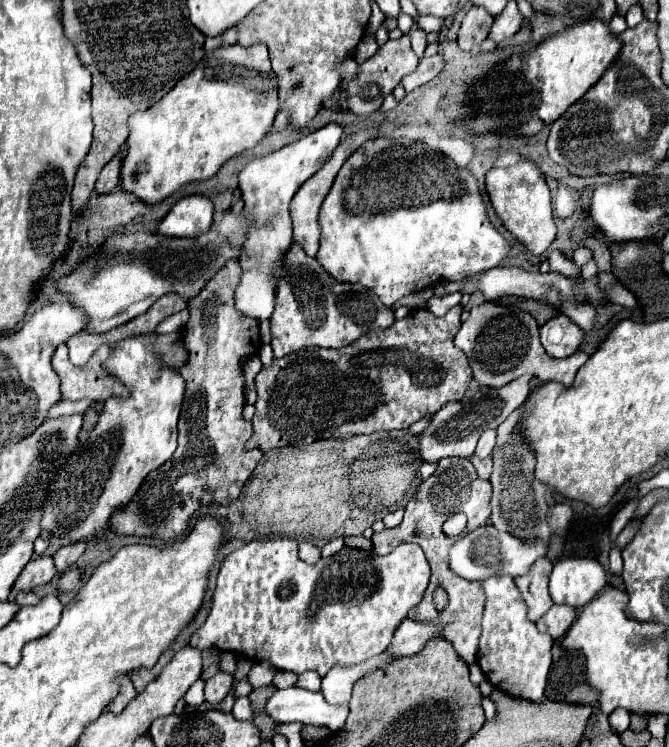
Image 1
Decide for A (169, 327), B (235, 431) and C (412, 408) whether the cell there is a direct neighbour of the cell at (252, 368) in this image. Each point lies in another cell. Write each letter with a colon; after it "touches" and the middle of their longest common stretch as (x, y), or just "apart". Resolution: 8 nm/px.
A: apart
B: touches (244, 376)
C: touches (255, 386)

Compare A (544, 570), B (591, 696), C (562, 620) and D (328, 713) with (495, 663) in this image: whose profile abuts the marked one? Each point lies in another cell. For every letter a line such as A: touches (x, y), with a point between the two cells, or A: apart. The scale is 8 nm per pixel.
A: touches (524, 600)
B: touches (545, 688)
C: touches (545, 632)
D: apart

